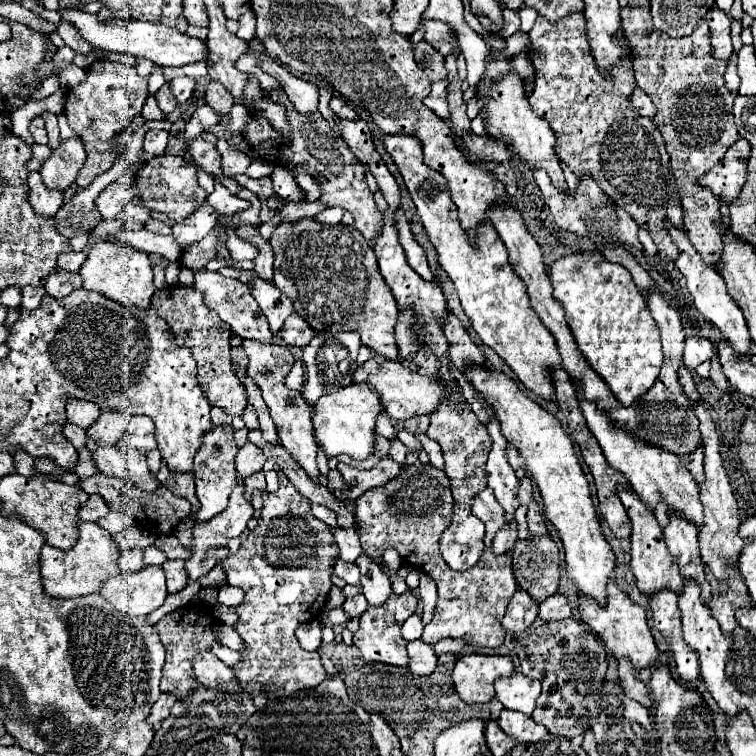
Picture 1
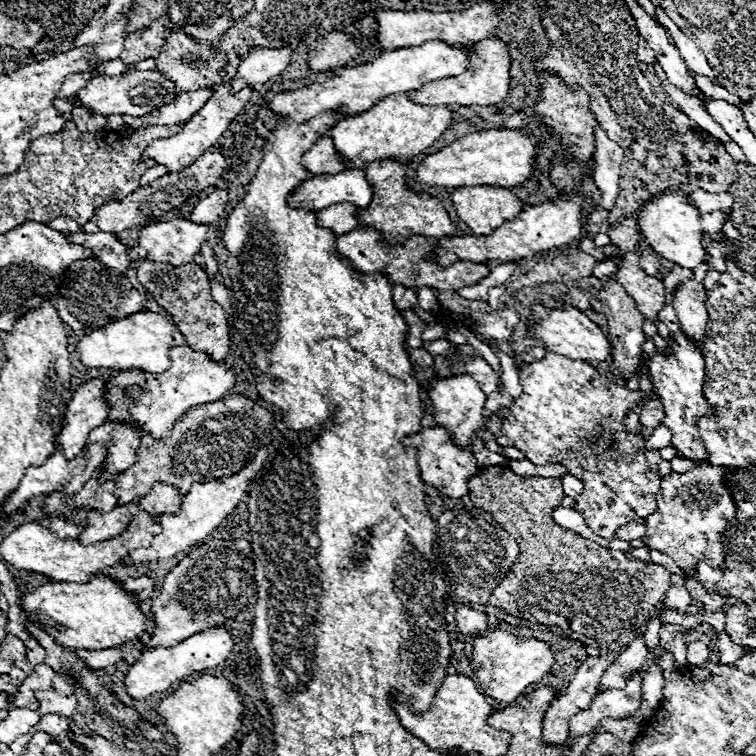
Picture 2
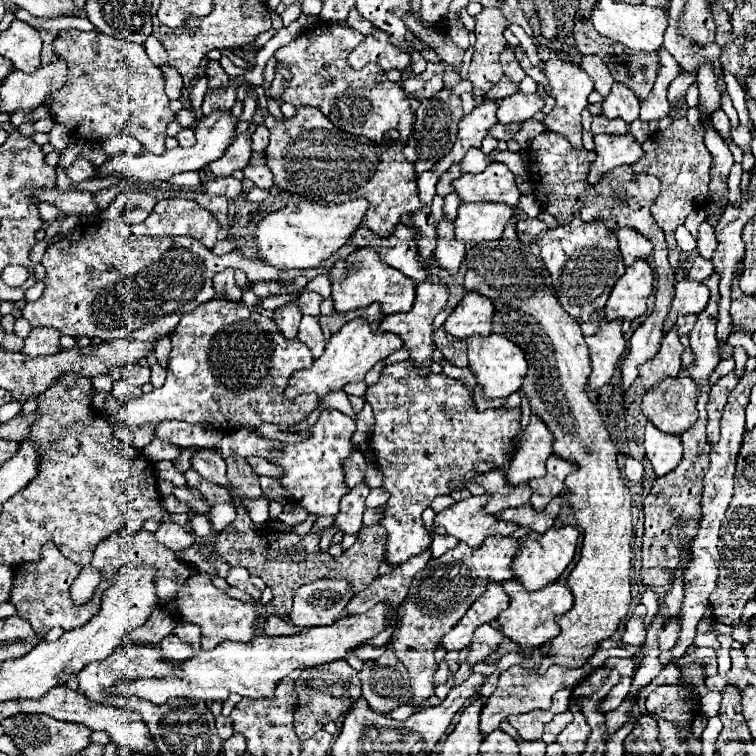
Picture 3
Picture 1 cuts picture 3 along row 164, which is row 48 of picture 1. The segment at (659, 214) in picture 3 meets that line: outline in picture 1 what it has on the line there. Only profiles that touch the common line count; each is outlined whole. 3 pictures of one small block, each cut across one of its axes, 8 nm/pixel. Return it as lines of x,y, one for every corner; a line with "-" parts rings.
626,6
620,12
624,34
634,52
636,84
656,104
654,124
660,128
666,150
670,154
670,168
678,186
678,196
684,214
684,230
710,266
720,258
720,210
716,196
698,180
718,164
726,150
738,140
738,130
732,118
732,104
738,92
726,88
726,62
710,56
710,30
706,20
700,20
694,32
686,38
670,38
652,24
650,10

